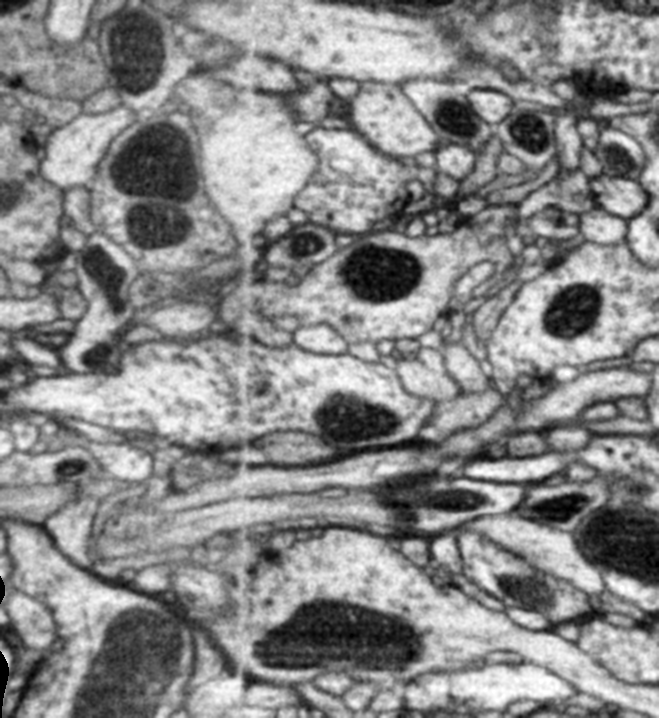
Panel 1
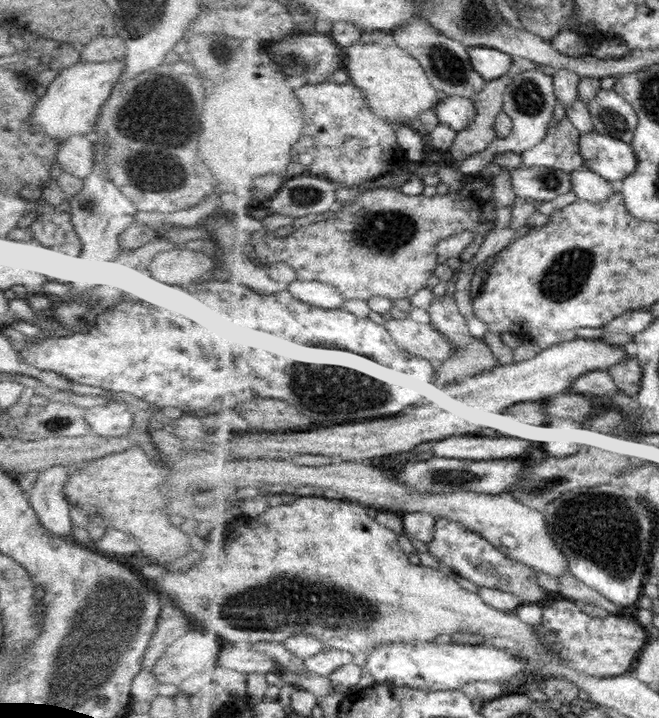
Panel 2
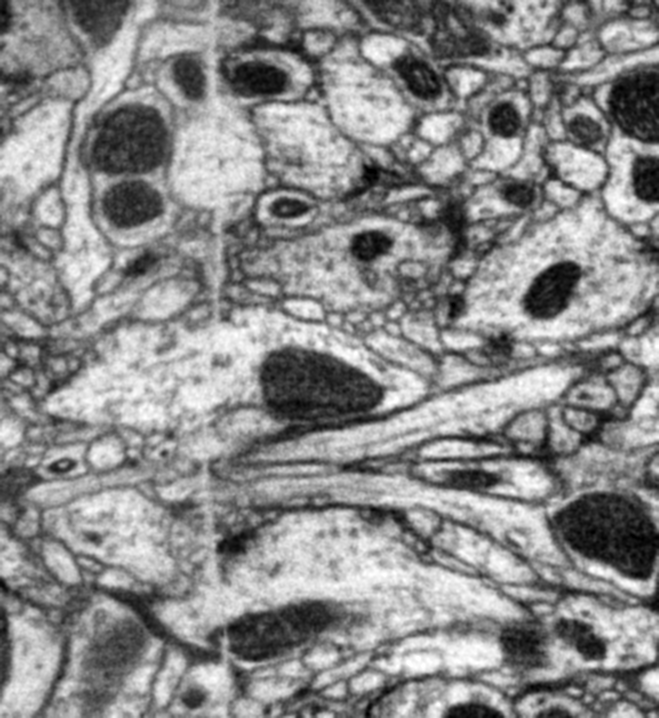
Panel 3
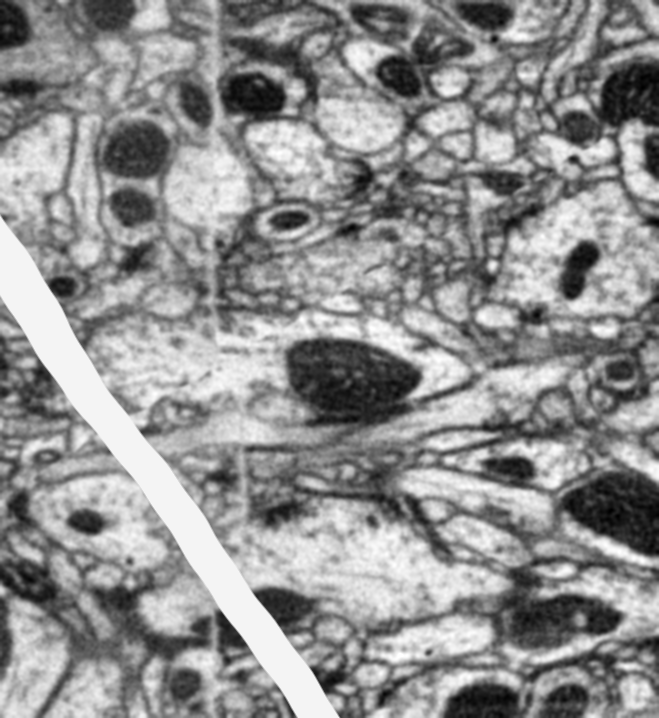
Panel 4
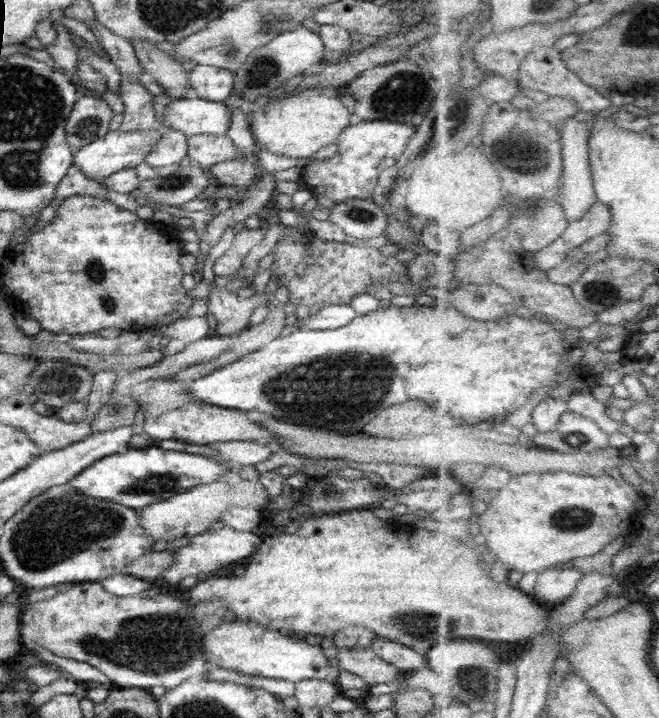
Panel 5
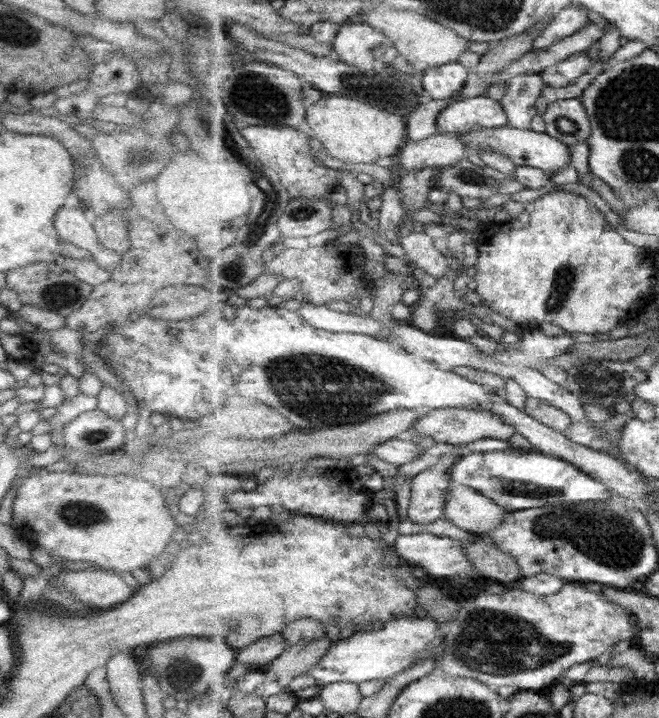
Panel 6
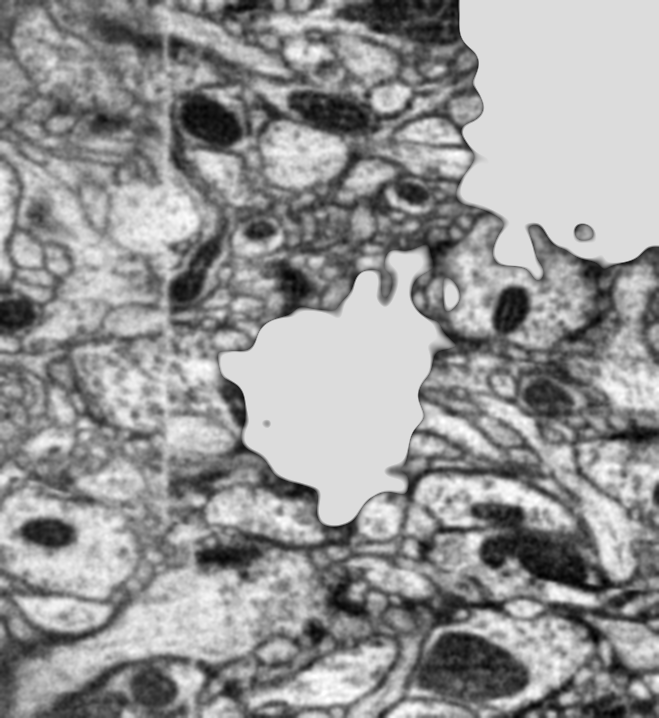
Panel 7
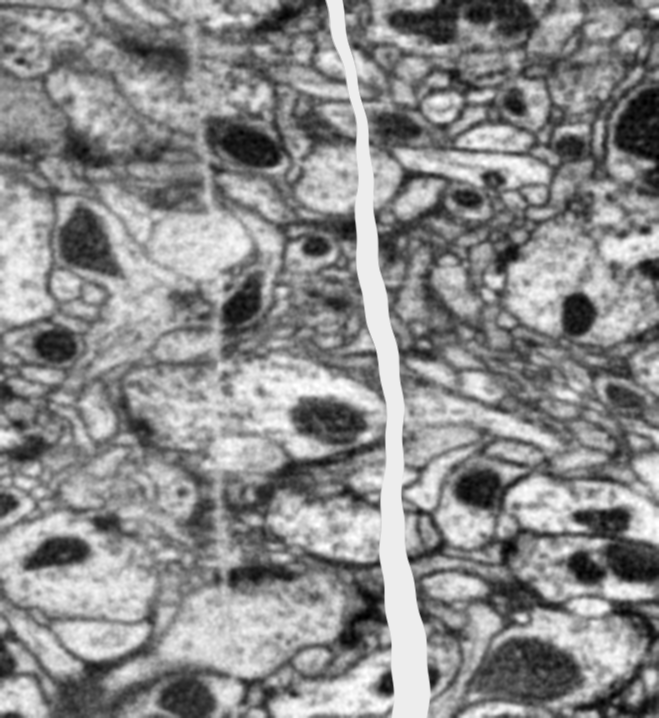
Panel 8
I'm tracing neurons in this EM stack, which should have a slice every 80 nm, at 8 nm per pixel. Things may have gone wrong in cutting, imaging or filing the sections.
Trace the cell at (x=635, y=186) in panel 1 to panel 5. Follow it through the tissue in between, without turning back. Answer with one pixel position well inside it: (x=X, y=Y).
(x=117, y=151)

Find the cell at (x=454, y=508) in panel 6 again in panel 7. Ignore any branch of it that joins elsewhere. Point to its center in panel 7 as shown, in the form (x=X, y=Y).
(x=420, y=523)

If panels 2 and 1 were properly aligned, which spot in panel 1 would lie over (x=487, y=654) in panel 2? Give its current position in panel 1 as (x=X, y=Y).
(x=520, y=671)

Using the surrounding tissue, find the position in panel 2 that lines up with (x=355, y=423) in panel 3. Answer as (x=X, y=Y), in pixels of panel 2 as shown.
(x=373, y=421)

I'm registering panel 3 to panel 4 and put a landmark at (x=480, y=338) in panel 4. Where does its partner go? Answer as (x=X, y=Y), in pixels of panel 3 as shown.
(x=450, y=358)

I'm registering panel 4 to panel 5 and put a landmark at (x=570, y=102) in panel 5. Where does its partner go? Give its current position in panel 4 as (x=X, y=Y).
(x=90, y=101)

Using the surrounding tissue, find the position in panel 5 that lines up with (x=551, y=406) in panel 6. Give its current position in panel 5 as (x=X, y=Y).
(x=107, y=406)

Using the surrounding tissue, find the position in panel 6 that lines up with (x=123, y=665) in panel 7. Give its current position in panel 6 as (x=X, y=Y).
(x=148, y=641)

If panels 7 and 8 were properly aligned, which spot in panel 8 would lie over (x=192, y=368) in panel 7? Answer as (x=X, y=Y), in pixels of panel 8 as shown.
(x=244, y=388)

